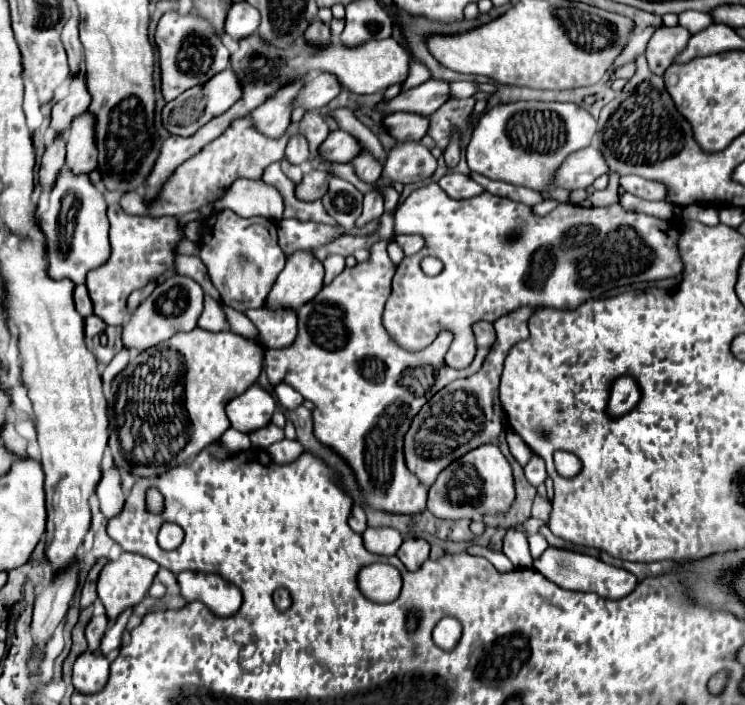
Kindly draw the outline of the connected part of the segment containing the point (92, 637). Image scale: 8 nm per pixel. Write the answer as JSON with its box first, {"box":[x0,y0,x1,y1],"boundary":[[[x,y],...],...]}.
{"box":[85,615,107,651],"boundary":[[[93,615],[93,619],[89,621],[87,629],[85,629],[85,637],[87,637],[87,643],[89,643],[89,649],[87,651],[99,651],[99,645],[101,645],[101,637],[105,635],[105,629],[107,629],[107,615]]]}

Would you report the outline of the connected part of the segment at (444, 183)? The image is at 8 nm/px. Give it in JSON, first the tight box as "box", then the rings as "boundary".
{"box":[439,171,485,199],"boundary":[[[457,171],[445,173],[439,179],[439,185],[453,199],[471,199],[471,197],[477,197],[477,195],[481,195],[485,191],[469,175],[463,175],[463,173],[457,173]]]}

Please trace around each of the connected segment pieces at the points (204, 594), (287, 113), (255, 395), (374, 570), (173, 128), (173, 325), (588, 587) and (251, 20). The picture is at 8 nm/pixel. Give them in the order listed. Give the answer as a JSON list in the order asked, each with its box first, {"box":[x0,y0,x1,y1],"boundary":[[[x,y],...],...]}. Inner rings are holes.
[{"box":[177,571,241,615],"boundary":[[[183,571],[177,575],[181,595],[187,601],[201,601],[215,615],[233,615],[241,603],[241,589],[221,579],[219,575],[199,573],[199,571]]]},{"box":[251,79,305,137],"boundary":[[[305,79],[293,81],[293,85],[281,87],[281,91],[273,93],[265,105],[259,105],[251,117],[255,121],[255,127],[267,135],[267,137],[281,137],[289,123],[291,123],[291,111],[293,111],[293,101],[297,93],[301,91],[301,85],[305,85]]]},{"box":[227,383,277,433],"boundary":[[[255,383],[243,395],[233,399],[227,405],[227,409],[229,409],[231,427],[241,433],[251,433],[269,425],[277,405],[275,399]]]},{"box":[359,563,401,603],"boundary":[[[375,563],[359,571],[359,587],[371,601],[389,603],[401,591],[401,575],[391,565]]]},{"box":[163,69,241,137],"boundary":[[[225,69],[217,73],[213,79],[209,79],[203,87],[193,87],[185,91],[183,95],[179,95],[175,101],[167,103],[167,107],[163,109],[163,121],[167,123],[167,129],[173,135],[189,137],[209,119],[225,113],[231,105],[237,103],[237,99],[241,99],[241,83],[237,81],[237,75],[233,73],[233,69]]]},{"box":[123,275,203,351],"boundary":[[[175,275],[167,281],[159,283],[155,291],[131,313],[129,321],[123,325],[123,347],[129,351],[145,351],[153,345],[159,345],[161,341],[167,341],[175,333],[191,331],[197,327],[197,319],[203,311],[203,289],[197,281]]]},{"box":[533,547,637,599],"boundary":[[[549,547],[537,559],[533,569],[537,569],[541,575],[545,575],[549,581],[559,585],[561,589],[593,591],[593,593],[597,593],[599,597],[605,597],[605,599],[621,599],[621,597],[629,595],[637,585],[637,577],[631,575],[629,571],[625,571],[625,569],[607,565],[601,559],[595,559],[591,555],[583,555],[583,553],[575,553],[575,551],[561,551],[561,549],[555,549],[555,547]],[[563,561],[569,561],[571,565],[565,567],[565,565],[561,565]]]},{"box":[225,3,259,41],"boundary":[[[233,3],[227,13],[225,33],[235,41],[241,41],[241,37],[251,37],[257,33],[259,21],[257,9],[253,9],[249,3]]]}]

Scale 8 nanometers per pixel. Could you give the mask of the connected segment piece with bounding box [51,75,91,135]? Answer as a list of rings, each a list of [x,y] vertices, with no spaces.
[[[81,75],[71,77],[69,95],[53,105],[53,113],[51,113],[51,129],[53,129],[53,133],[55,135],[67,133],[73,119],[79,117],[81,113],[85,113],[89,103],[91,103],[91,95],[89,95],[89,91],[85,87],[85,79]]]

